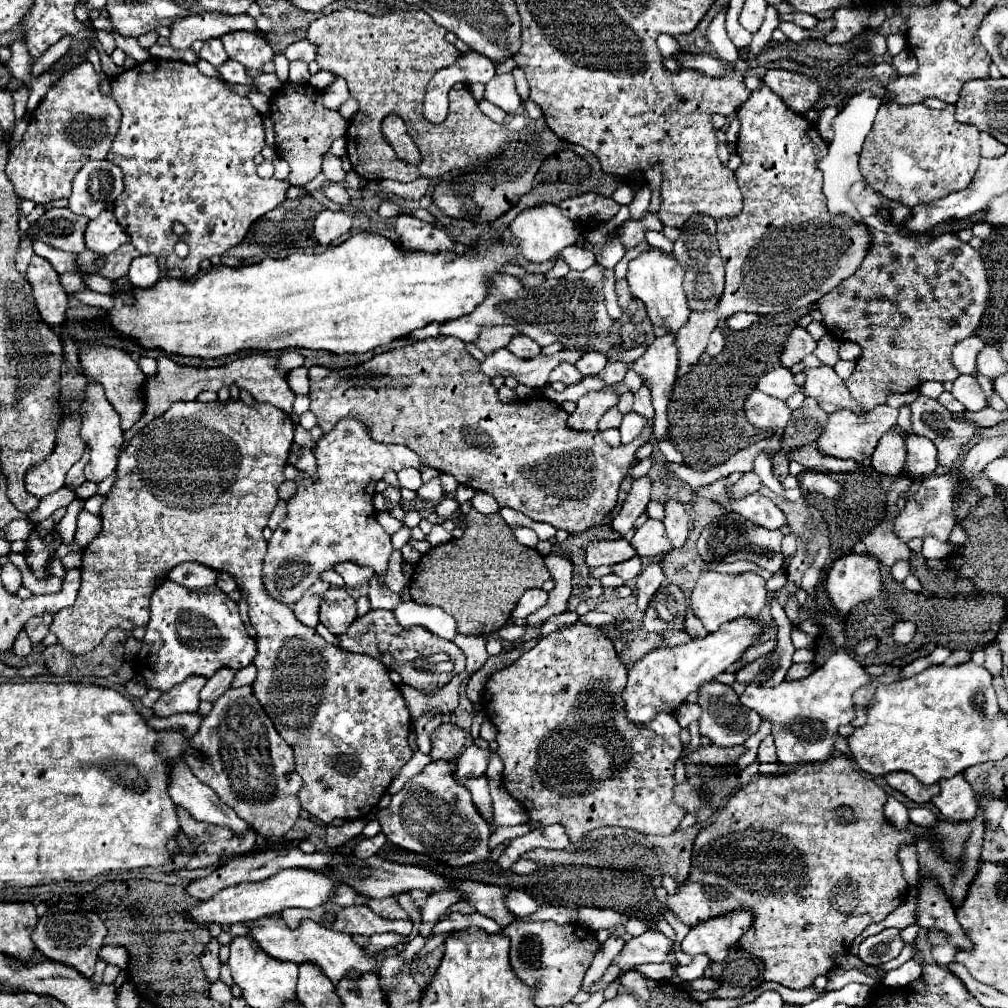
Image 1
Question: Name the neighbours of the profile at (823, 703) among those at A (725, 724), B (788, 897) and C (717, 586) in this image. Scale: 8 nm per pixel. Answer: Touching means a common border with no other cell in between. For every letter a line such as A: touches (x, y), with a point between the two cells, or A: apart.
A: touches (748, 707)
B: touches (820, 761)
C: apart

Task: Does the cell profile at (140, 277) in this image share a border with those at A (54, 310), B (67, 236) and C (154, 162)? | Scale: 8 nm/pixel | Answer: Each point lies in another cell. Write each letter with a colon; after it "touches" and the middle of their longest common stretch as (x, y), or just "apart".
A: apart
B: apart
C: touches (156, 260)

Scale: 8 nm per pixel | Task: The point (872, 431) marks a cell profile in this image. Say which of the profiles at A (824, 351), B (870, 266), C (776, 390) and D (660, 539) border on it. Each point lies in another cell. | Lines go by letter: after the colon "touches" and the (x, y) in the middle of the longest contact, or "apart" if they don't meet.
A: apart
B: touches (875, 406)
C: apart
D: apart

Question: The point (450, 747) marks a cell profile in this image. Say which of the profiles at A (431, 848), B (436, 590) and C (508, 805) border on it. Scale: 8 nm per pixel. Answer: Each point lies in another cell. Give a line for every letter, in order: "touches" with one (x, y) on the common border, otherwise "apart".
A: touches (443, 758)
B: apart
C: apart

